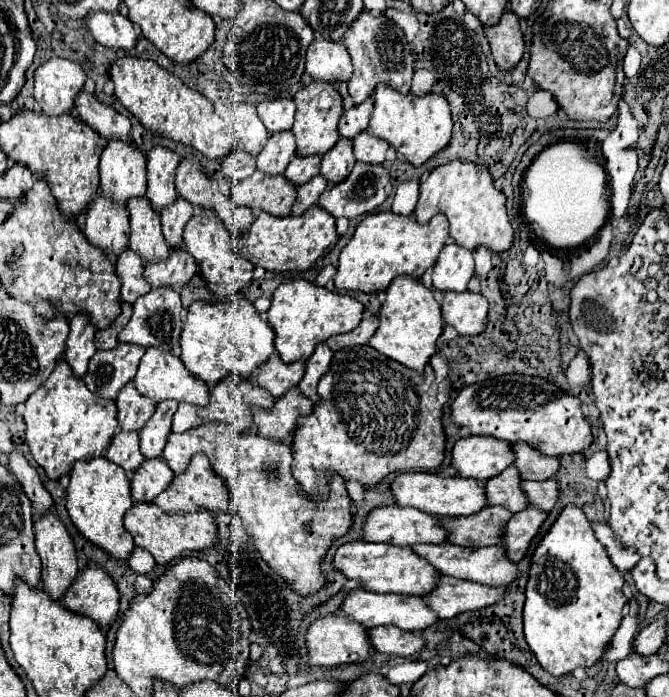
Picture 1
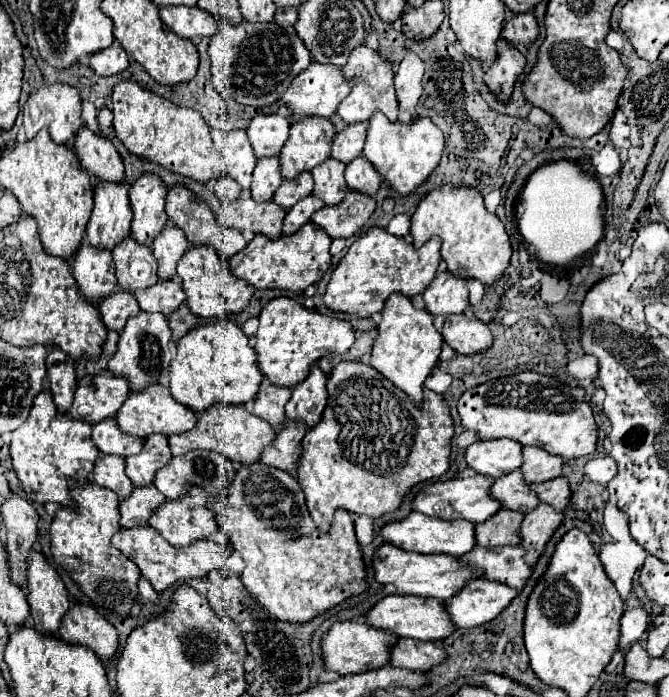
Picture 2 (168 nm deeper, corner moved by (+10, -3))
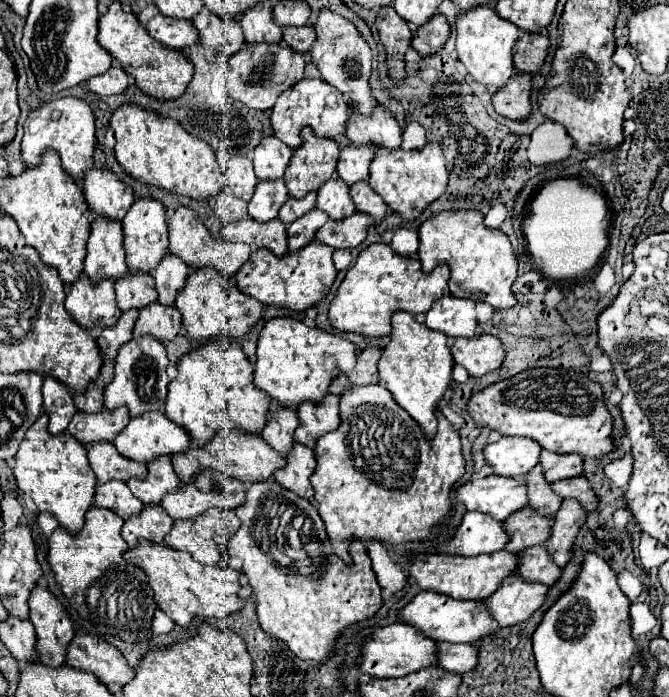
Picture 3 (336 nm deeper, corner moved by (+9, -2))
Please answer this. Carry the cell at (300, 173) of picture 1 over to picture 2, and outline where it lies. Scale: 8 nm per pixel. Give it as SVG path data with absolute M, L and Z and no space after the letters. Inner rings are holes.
M302 172L302 176L298 176L298 180L282 180L278 192L274 192L274 202L284 206L284 208L292 208L298 200L302 200L304 196L308 196L312 192L312 174L310 172Z

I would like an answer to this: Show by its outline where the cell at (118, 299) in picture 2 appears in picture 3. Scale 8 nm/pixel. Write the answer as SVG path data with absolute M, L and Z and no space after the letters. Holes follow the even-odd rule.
M127 311L119 317L117 325L107 327L99 333L97 337L97 347L101 353L101 359L115 359L119 347L123 347L123 343L127 343L127 339L131 339L133 335L133 325L137 321L137 311Z

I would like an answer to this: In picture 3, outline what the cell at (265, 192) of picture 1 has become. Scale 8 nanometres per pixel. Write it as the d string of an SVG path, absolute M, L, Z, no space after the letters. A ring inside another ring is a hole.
M243 219L239 223L229 223L221 233L225 241L239 241L257 249L269 249L277 257L287 253L287 229L279 219L273 219L269 223Z

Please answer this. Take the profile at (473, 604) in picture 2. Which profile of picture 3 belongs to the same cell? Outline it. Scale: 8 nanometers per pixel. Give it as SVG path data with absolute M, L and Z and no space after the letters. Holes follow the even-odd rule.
M511 575L501 583L495 595L485 599L485 605L501 627L509 627L527 621L531 613L545 603L547 593L547 585Z

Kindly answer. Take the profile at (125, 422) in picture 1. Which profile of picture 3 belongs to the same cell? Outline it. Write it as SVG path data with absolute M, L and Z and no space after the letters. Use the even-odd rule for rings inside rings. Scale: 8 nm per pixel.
M91 443L91 447L87 447L87 459L99 483L107 483L111 479L127 483L127 479L147 477L147 467L143 463L121 457L113 443Z

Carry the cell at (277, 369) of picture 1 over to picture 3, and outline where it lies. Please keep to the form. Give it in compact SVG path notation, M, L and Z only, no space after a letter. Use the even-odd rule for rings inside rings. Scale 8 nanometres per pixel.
M275 407L275 411L269 415L269 421L261 433L261 437L279 453L279 455L287 455L287 451L291 451L291 447L295 445L293 433L299 427L299 419L297 413L293 409L287 407Z

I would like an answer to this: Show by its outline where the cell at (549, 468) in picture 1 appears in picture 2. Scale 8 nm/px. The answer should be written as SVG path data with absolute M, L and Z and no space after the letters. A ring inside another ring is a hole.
M524 446L522 448L524 464L520 466L524 478L558 478L562 476L564 460L560 456L548 454L544 448L538 446Z

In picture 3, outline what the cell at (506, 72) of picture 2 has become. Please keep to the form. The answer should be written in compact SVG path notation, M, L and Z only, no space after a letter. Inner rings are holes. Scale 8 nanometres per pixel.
M519 73L509 79L509 83L493 95L493 107L507 119L527 119L531 115L531 77Z

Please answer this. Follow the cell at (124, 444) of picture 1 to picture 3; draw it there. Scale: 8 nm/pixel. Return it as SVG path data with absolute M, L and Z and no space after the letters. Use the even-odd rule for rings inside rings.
M109 481L97 485L93 507L115 511L121 519L127 521L131 515L137 515L143 509L143 503L135 499L135 495L129 491L129 487L123 481Z

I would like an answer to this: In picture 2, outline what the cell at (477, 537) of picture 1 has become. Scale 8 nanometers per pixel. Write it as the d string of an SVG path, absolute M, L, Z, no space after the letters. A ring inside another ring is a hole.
M498 510L494 518L476 524L476 544L478 546L516 546L518 544L518 526L522 514L514 510Z

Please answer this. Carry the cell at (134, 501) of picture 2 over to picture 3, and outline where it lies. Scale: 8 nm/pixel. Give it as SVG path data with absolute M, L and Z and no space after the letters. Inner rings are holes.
M147 505L139 515L125 521L121 535L129 547L139 545L139 539L145 539L149 543L163 543L171 527L173 519L163 511L161 505Z

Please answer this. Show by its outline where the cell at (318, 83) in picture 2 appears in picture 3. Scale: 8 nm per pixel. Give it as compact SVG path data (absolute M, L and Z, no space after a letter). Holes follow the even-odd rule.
M301 79L295 83L295 87L283 91L271 111L271 127L273 135L281 139L291 151L295 151L301 141L301 129L311 127L315 135L325 139L335 139L339 135L345 135L349 119L349 105L343 93L339 93L335 87L325 83L323 79Z

